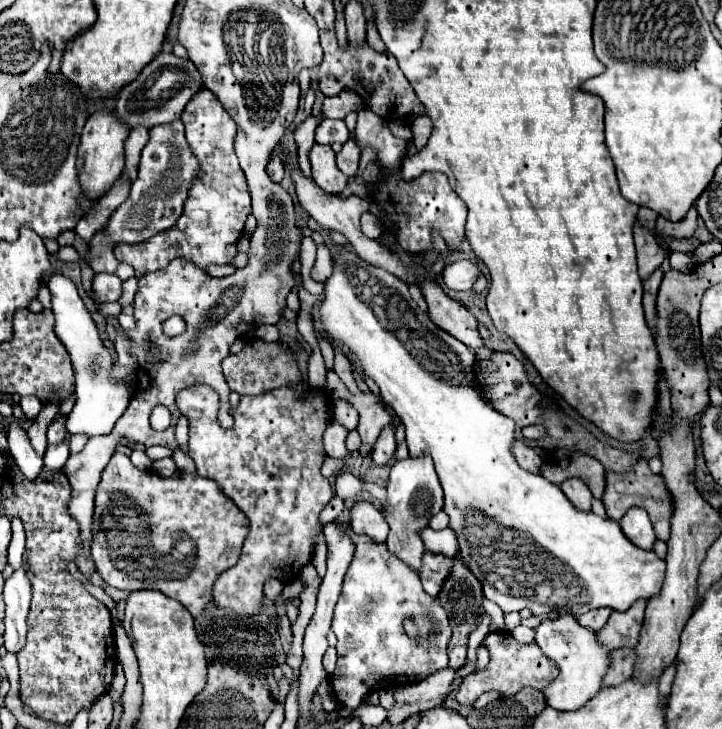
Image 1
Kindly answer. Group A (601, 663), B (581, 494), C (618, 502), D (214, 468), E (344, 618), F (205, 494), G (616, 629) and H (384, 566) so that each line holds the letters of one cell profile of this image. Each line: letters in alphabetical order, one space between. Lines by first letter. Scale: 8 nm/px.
A
B
C
D
E H
F
G

